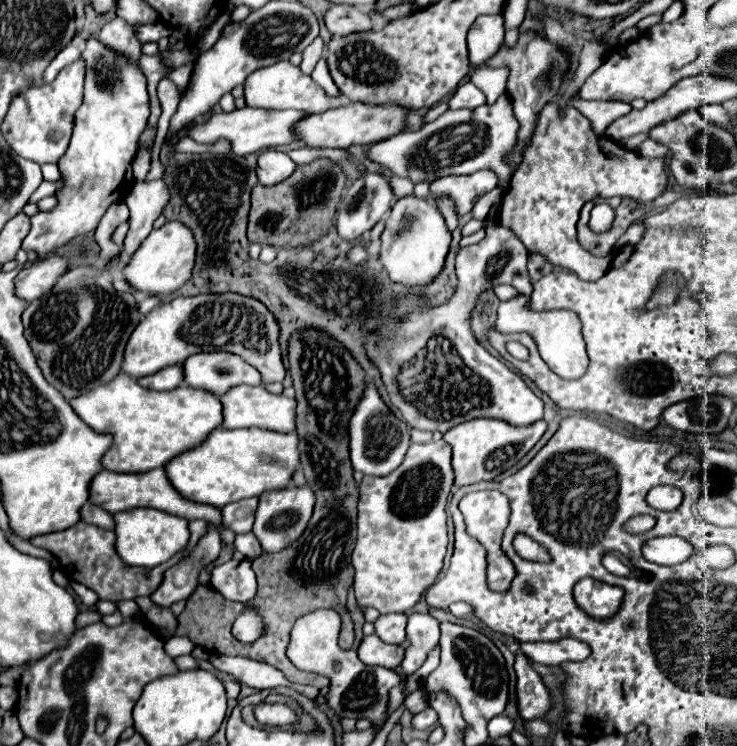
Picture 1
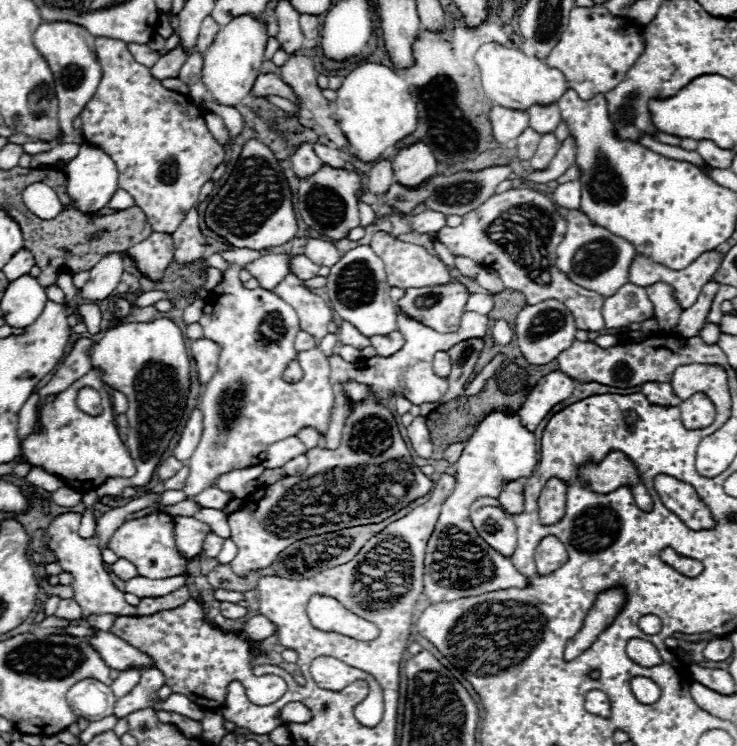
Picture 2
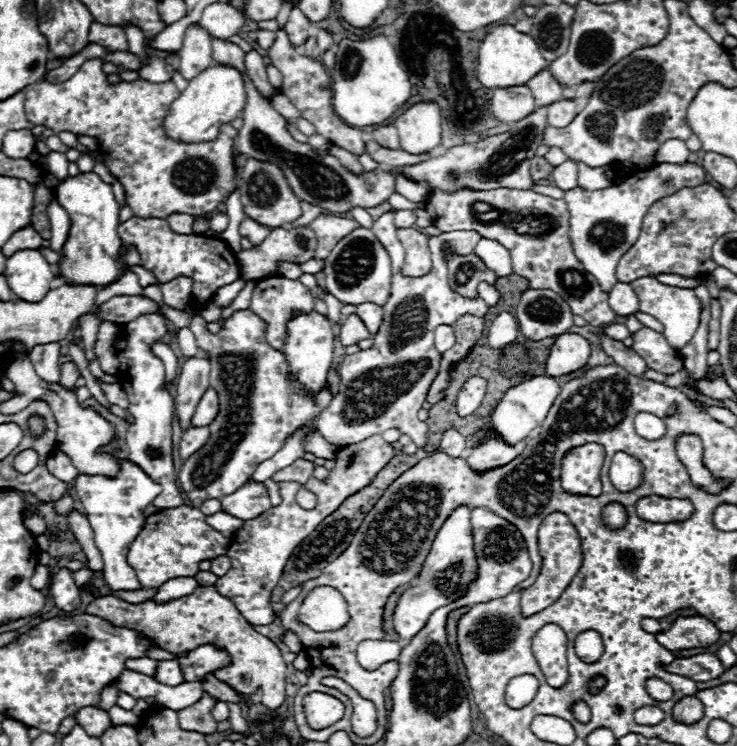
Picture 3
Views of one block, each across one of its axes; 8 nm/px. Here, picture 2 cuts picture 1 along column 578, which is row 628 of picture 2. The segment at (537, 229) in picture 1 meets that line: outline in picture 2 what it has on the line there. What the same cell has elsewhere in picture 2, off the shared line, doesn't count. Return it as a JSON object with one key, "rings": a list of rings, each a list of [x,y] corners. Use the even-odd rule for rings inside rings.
{"rings":[[[188,600],[186,604],[182,604],[182,606],[174,608],[174,610],[156,612],[156,614],[152,614],[152,616],[120,616],[120,618],[114,622],[114,626],[112,626],[110,632],[116,634],[116,636],[120,636],[122,640],[126,640],[128,644],[136,646],[140,652],[148,654],[148,656],[154,660],[156,668],[162,670],[162,674],[166,676],[166,684],[170,684],[172,692],[184,694],[184,696],[188,696],[188,698],[192,698],[192,696],[202,696],[202,698],[210,700],[210,702],[206,702],[206,700],[192,700],[194,704],[204,706],[204,708],[212,708],[212,706],[218,708],[218,706],[222,706],[222,702],[224,702],[224,698],[226,698],[226,686],[228,686],[232,680],[240,680],[249,700],[260,706],[272,704],[281,698],[287,690],[286,682],[276,675],[257,677],[252,673],[252,666],[250,666],[250,644],[248,644],[248,640],[262,642],[262,640],[270,638],[272,634],[276,634],[276,626],[274,626],[268,618],[264,618],[262,614],[250,618],[250,620],[246,622],[244,632],[242,632],[240,636],[236,636],[236,634],[222,634],[218,628],[214,628],[214,626],[210,626],[210,624],[206,622],[206,616],[204,616],[202,608],[198,606],[198,602],[196,602],[196,600]]]}

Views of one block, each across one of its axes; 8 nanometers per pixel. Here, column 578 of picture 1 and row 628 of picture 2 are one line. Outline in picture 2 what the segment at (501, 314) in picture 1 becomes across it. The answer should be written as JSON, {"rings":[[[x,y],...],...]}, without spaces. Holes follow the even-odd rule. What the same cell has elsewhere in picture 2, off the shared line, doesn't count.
{"rings":[[[314,596],[308,606],[310,606],[308,616],[310,616],[312,624],[320,630],[334,630],[334,632],[346,634],[354,640],[370,640],[370,638],[378,636],[378,628],[374,624],[348,612],[334,598]]]}

